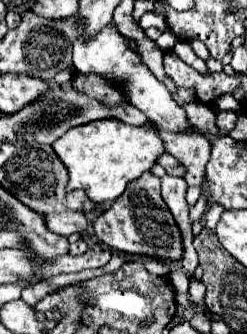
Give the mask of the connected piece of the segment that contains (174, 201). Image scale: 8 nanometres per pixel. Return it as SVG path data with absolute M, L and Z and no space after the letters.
M163 176L161 178L161 196L165 204L169 206L171 214L175 216L175 222L181 228L183 242L187 248L187 256L183 256L183 262L195 264L197 262L197 252L193 248L193 232L191 232L191 220L189 220L189 204L185 200L187 194L187 182L183 178L175 176Z

